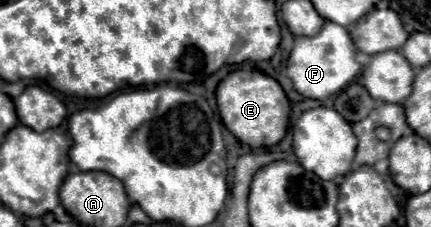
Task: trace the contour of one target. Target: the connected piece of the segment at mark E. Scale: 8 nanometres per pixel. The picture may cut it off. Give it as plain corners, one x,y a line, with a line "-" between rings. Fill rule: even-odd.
236,69
218,83
216,99
218,99
218,111
220,111
224,125
228,127
228,131
232,135
236,135
236,139
240,143
246,143
252,149
272,147
286,135
290,101
276,79
264,75
256,69
250,69
250,71
-
242,75
246,75
246,77
242,77

